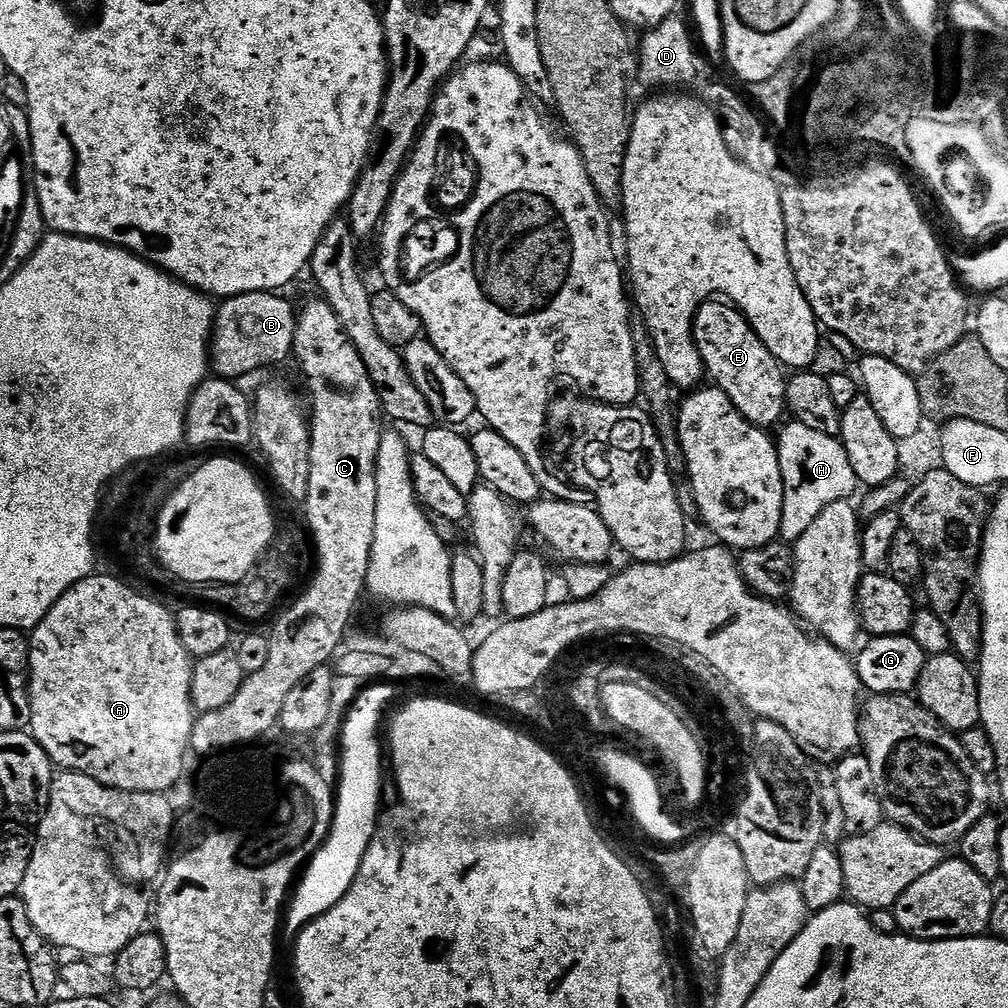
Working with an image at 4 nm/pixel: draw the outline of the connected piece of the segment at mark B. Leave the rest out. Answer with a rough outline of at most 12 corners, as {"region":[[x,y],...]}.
{"region":[[251,292],[219,305],[210,368],[240,382],[293,355],[297,309]]}

